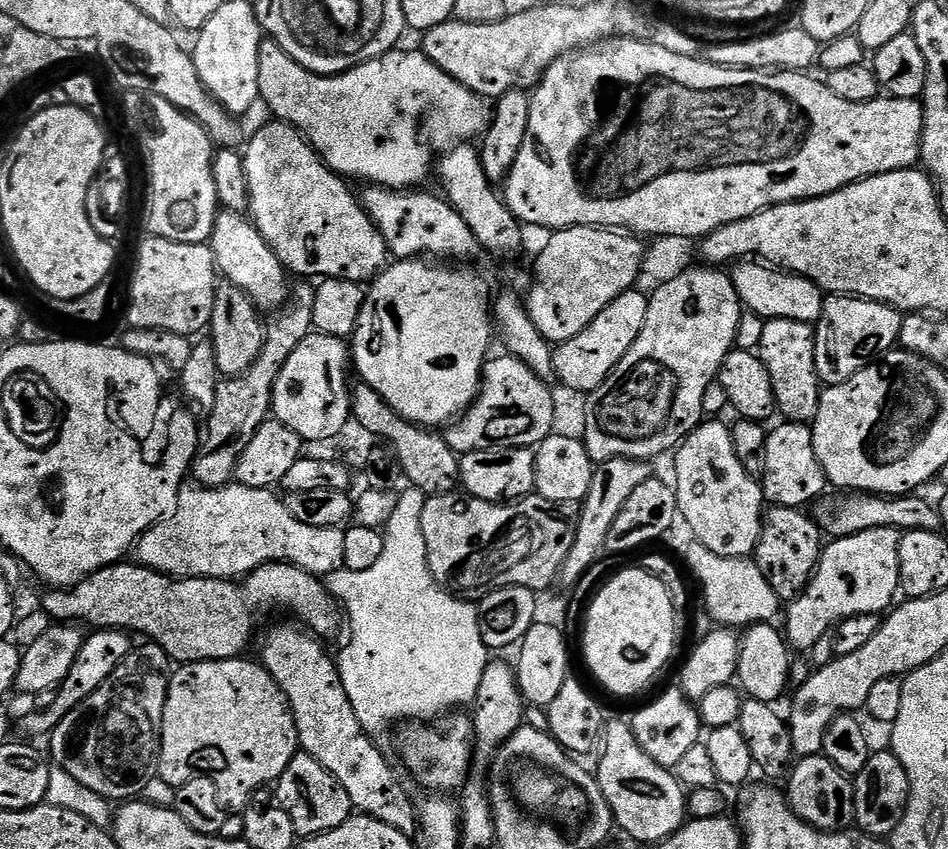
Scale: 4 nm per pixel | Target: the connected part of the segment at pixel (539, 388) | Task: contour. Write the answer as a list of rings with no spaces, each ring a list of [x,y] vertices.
[[[493,355],[485,363],[480,395],[463,416],[447,425],[443,433],[445,442],[458,454],[495,448],[535,449],[547,436],[553,435],[556,400],[549,385],[515,356],[503,355]]]

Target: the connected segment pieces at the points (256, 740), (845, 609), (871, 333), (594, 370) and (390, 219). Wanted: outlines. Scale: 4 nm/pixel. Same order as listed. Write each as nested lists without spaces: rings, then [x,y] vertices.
[[[237,658],[235,660],[200,660],[196,664],[186,664],[177,667],[177,672],[171,673],[168,682],[168,697],[164,703],[164,719],[158,725],[158,776],[165,780],[173,788],[178,789],[186,782],[190,782],[194,774],[209,776],[218,790],[220,804],[227,813],[243,813],[249,804],[253,803],[256,791],[263,784],[275,785],[280,775],[290,766],[290,762],[296,757],[300,748],[300,739],[296,723],[292,717],[292,707],[288,704],[288,699],[284,697],[284,691],[277,686],[274,678],[264,669],[264,665],[259,662],[251,664],[248,658]]]
[[[879,528],[878,530],[866,530],[862,534],[854,534],[853,536],[841,536],[831,541],[832,545],[825,547],[820,553],[820,563],[816,566],[816,572],[812,576],[808,588],[795,600],[787,605],[788,608],[788,632],[786,628],[786,639],[793,649],[796,648],[812,648],[820,639],[827,637],[829,633],[835,629],[840,621],[857,616],[858,614],[884,614],[893,607],[894,599],[892,595],[900,592],[900,563],[898,562],[898,550],[900,549],[900,537],[902,533],[896,528]]]
[[[829,295],[825,299],[822,314],[814,325],[814,362],[821,385],[846,382],[885,352],[893,351],[894,345],[899,341],[903,321],[901,312],[889,304],[879,304],[877,300],[861,300],[859,296]]]
[[[639,290],[624,292],[616,296],[602,314],[586,326],[586,330],[579,332],[574,338],[570,338],[565,344],[559,345],[552,354],[552,371],[555,379],[561,380],[572,392],[587,394],[598,390],[602,382],[626,358],[630,346],[638,342],[638,334],[642,334],[642,326],[646,326],[646,310],[648,309],[648,296]]]
[[[368,186],[365,189],[364,196],[362,195],[364,211],[382,234],[389,253],[396,260],[453,256],[456,259],[453,261],[468,262],[471,261],[468,260],[471,256],[481,255],[482,249],[474,230],[470,230],[470,226],[466,226],[466,218],[462,218],[462,214],[458,214],[458,210],[454,210],[454,206],[449,204],[443,195],[431,196],[428,192],[420,192],[424,190],[404,190],[398,194],[397,189],[383,186]]]

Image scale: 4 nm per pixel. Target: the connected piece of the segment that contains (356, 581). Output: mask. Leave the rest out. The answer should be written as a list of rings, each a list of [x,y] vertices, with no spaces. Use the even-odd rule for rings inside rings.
[[[408,486],[403,489],[396,497],[394,514],[390,514],[390,522],[385,524],[382,531],[384,534],[384,545],[382,554],[378,557],[378,562],[370,566],[370,570],[358,570],[350,572],[341,570],[326,577],[328,591],[332,597],[342,605],[346,613],[346,632],[352,637],[348,640],[348,645],[341,650],[338,655],[338,667],[342,686],[350,698],[350,706],[354,706],[354,714],[358,714],[358,722],[362,722],[365,732],[377,734],[383,730],[387,724],[395,725],[397,722],[432,722],[445,714],[451,713],[459,704],[471,705],[478,694],[478,682],[482,682],[482,674],[486,670],[490,659],[490,650],[484,645],[482,630],[480,629],[480,609],[475,603],[467,604],[467,599],[453,594],[448,589],[442,587],[432,576],[432,571],[428,568],[428,555],[426,554],[426,538],[422,538],[422,510],[426,506],[428,497],[422,490]]]

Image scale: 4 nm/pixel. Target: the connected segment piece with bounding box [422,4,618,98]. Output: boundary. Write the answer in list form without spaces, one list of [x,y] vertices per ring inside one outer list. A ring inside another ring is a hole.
[[[548,4],[545,8],[513,11],[493,24],[463,24],[455,18],[423,33],[422,51],[434,66],[481,98],[499,98],[516,89],[532,90],[560,56],[615,37],[618,16],[608,8],[571,8]]]

